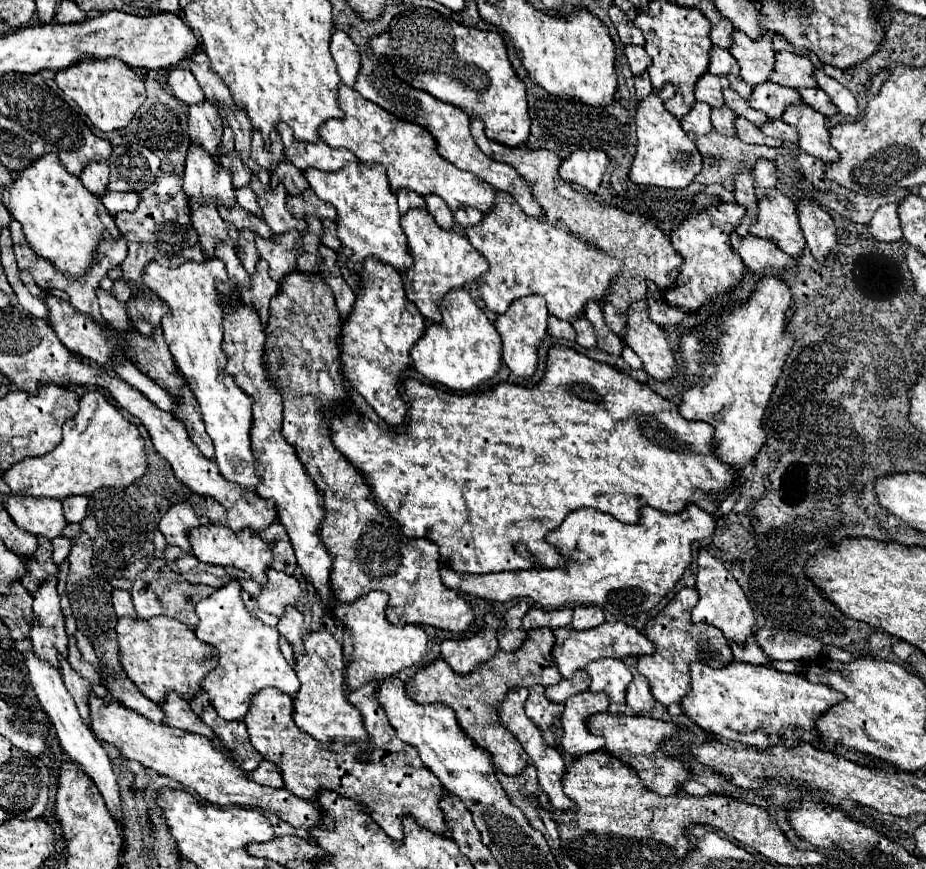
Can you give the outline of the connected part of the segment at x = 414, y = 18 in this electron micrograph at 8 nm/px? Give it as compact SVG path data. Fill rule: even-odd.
M415 8L395 16L385 32L369 38L367 50L387 58L393 64L393 74L401 82L479 118L485 124L487 138L505 146L521 146L527 142L531 122L525 86L511 68L501 34L457 24L429 8Z

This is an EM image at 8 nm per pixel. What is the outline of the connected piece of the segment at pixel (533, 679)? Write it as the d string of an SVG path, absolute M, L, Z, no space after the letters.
M549 628L531 630L525 644L513 652L497 652L489 662L477 666L471 674L459 676L447 666L443 660L435 660L433 664L421 668L407 684L407 694L417 704L427 702L441 702L447 704L457 712L457 722L465 730L467 736L475 740L477 746L485 748L493 756L493 764L497 770L501 770L507 776L517 776L527 768L527 758L523 746L519 746L519 740L499 722L499 706L503 704L503 698L507 698L507 692L511 688L531 688L531 686L553 686L555 682L561 682L561 674L553 660L553 646L555 646L555 634Z

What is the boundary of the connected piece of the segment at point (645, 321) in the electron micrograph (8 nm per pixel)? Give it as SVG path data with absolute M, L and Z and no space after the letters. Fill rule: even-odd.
M633 302L629 306L629 320L627 320L627 346L635 350L635 354L643 360L643 368L655 380L673 380L679 372L675 352L671 350L667 332L651 322L647 314L645 302Z

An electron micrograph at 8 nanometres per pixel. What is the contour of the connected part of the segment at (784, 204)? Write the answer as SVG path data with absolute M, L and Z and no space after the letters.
M769 190L759 200L759 216L751 226L751 234L775 242L775 246L795 260L799 260L807 248L807 242L799 230L797 206L781 190Z

